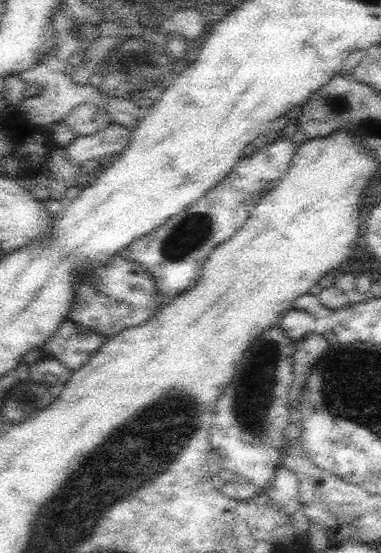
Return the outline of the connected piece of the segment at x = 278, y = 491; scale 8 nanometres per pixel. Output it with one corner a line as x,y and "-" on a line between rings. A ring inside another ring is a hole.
278,466
274,480
270,482
268,494
274,502
278,502
284,514
288,514
290,518
302,510
302,502
300,502
300,490
298,490
298,478
296,474
292,474
286,466

